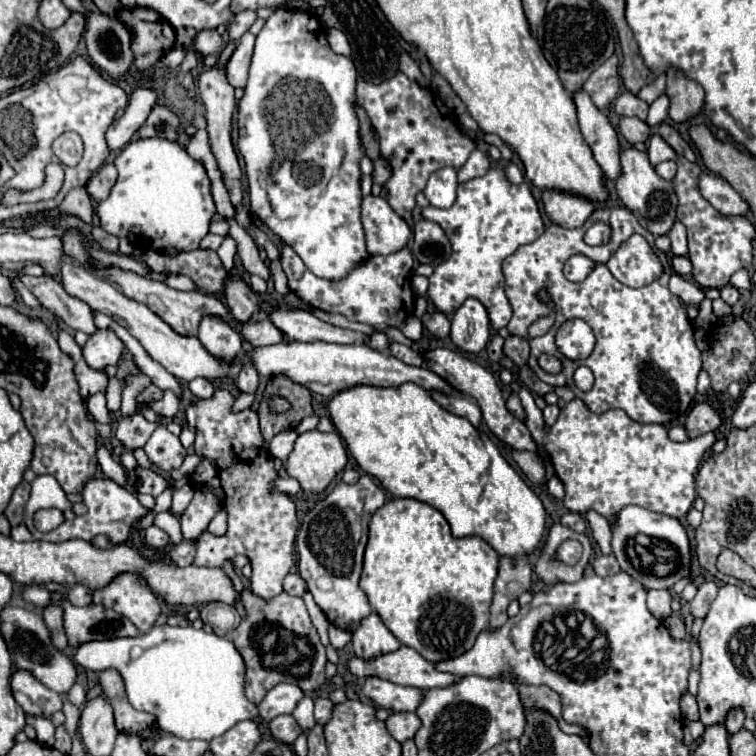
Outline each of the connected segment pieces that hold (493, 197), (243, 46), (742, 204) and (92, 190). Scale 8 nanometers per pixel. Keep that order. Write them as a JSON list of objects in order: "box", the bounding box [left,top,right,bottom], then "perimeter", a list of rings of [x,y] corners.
[{"box":[422,165,544,331],"perimeter":[[[492,165],[484,177],[476,177],[458,185],[458,199],[450,209],[426,207],[422,217],[438,223],[452,243],[452,255],[434,267],[428,297],[444,315],[452,315],[468,297],[478,299],[490,317],[490,325],[498,331],[508,325],[512,307],[504,293],[502,261],[520,245],[532,243],[542,235],[544,221],[538,201],[528,183],[514,185],[506,179],[504,169]]]},{"box":[226,33,256,89],"perimeter":[[[244,33],[236,41],[236,47],[234,47],[234,51],[226,63],[226,77],[234,89],[246,87],[248,67],[250,67],[250,59],[252,59],[252,51],[254,51],[254,39],[256,37],[252,33]]]},{"box":[698,171,748,215],"perimeter":[[[704,171],[698,177],[700,195],[722,215],[744,215],[748,211],[748,203],[732,189],[728,181],[722,177]]]},{"box":[86,161,118,201],"perimeter":[[[108,161],[108,163],[88,181],[88,185],[86,185],[88,193],[92,195],[92,199],[96,199],[96,201],[106,199],[106,197],[110,195],[110,189],[112,189],[114,183],[116,183],[116,177],[118,177],[118,171],[116,171],[116,167],[112,165],[112,161]]]}]

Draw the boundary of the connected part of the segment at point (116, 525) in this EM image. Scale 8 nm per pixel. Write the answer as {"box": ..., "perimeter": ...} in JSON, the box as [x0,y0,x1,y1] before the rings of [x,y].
{"box":[34,479,150,545],"perimeter":[[[90,479],[84,485],[82,499],[84,499],[84,503],[88,507],[88,513],[84,515],[84,519],[88,523],[62,523],[58,529],[54,529],[50,533],[34,533],[34,537],[42,539],[42,541],[68,541],[68,539],[86,539],[86,541],[92,541],[98,535],[106,535],[110,539],[110,543],[118,545],[118,543],[126,543],[130,539],[130,531],[134,529],[134,525],[144,515],[150,513],[150,509],[146,509],[136,499],[134,493],[130,493],[124,487],[120,487],[112,479]]]}

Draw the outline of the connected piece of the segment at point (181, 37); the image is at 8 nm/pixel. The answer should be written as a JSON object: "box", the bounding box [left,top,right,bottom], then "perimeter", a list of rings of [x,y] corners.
{"box":[176,29,194,47],"perimeter":[[[178,29],[176,33],[176,45],[178,47],[194,47],[194,29]]]}

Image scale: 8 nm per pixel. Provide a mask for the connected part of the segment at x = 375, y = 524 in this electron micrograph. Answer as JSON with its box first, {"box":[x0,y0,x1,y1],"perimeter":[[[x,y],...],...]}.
{"box":[360,499,498,663],"perimeter":[[[390,499],[370,519],[360,587],[382,623],[402,645],[416,649],[430,663],[438,663],[466,653],[476,637],[488,629],[498,561],[498,553],[486,541],[478,537],[454,539],[448,521],[432,505],[418,499]]]}

